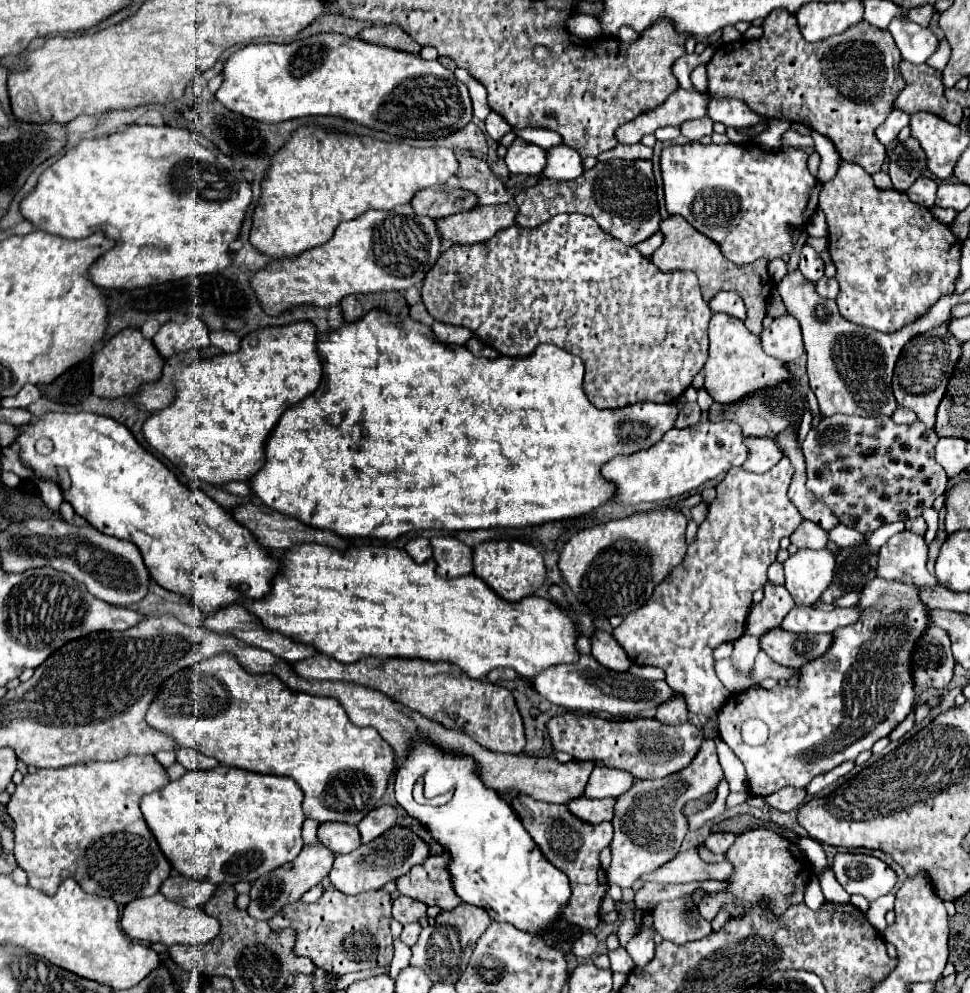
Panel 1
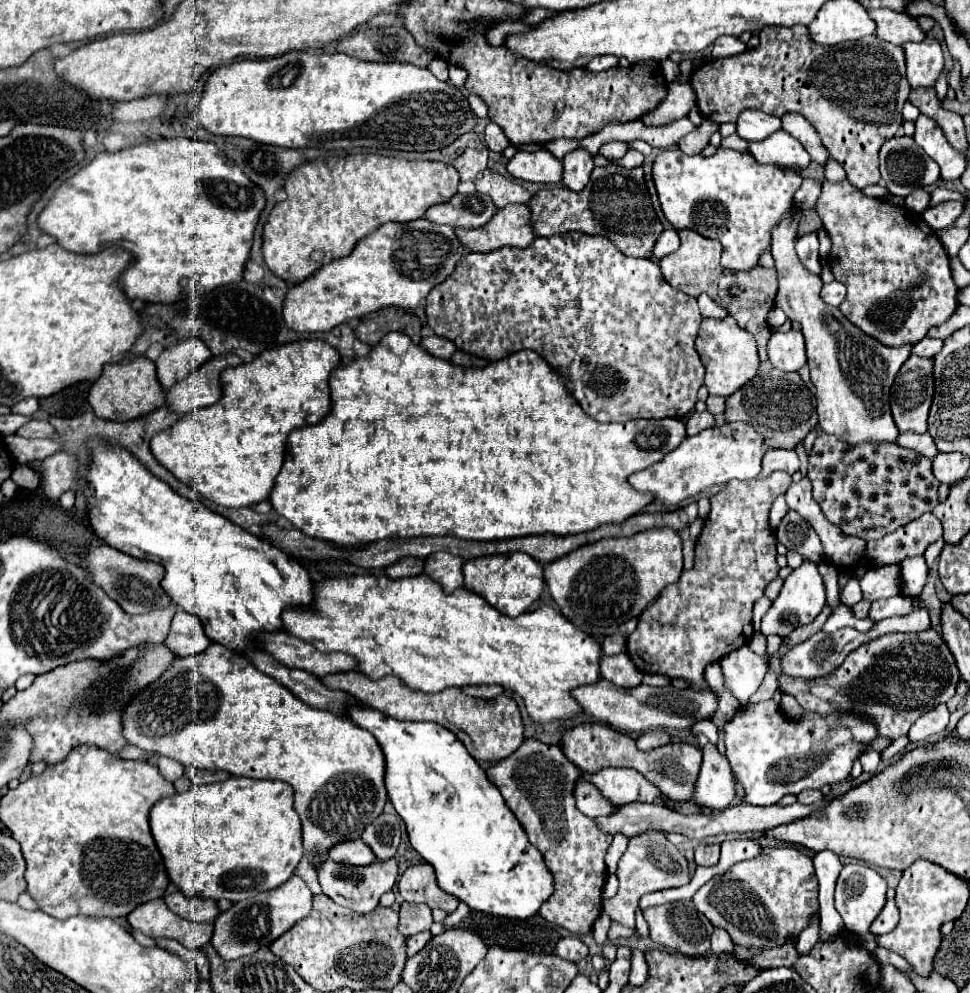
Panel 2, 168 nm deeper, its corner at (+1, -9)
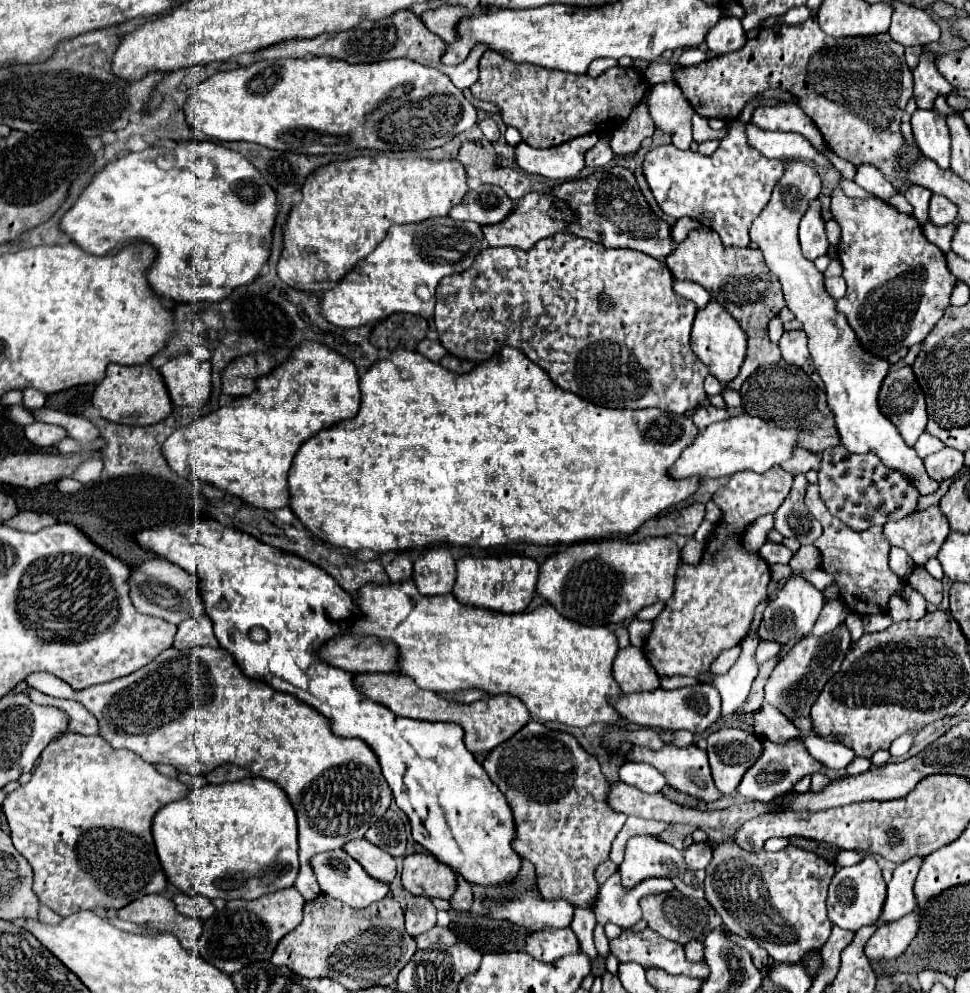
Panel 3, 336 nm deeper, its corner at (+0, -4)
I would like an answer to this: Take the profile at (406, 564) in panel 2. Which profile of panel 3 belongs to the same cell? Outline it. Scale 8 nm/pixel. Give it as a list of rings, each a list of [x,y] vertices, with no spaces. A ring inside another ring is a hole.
[[[396,554],[388,564],[386,564],[386,574],[390,582],[404,582],[412,578],[412,558],[408,554]]]

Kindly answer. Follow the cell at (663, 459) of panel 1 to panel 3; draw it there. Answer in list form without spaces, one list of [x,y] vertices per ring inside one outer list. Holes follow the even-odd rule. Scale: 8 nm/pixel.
[[[742,414],[736,418],[710,424],[706,430],[702,430],[696,436],[696,440],[680,454],[674,466],[668,468],[668,476],[672,476],[674,480],[690,478],[690,476],[706,480],[706,478],[732,476],[744,470],[762,474],[774,464],[788,460],[792,448],[796,448],[796,430],[782,430],[758,416]]]

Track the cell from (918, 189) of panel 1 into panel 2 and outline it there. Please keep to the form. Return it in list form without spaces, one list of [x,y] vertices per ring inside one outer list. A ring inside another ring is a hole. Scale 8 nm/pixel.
[[[915,189],[905,197],[905,205],[917,213],[923,213],[929,205],[929,193],[925,189]]]

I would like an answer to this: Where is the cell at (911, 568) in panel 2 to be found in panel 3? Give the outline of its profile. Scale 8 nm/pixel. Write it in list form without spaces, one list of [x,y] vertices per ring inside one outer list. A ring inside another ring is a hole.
[[[904,582],[904,588],[902,588],[900,596],[898,594],[892,596],[888,608],[892,608],[892,610],[888,610],[888,614],[894,622],[918,620],[920,616],[926,614],[926,600],[908,582]]]

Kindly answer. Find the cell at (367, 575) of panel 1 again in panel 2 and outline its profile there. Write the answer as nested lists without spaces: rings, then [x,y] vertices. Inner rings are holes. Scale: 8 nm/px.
[[[355,575],[355,577],[349,577],[349,579],[343,579],[343,577],[331,577],[327,581],[319,581],[315,583],[315,601],[311,607],[307,609],[285,609],[283,611],[283,625],[285,625],[285,631],[307,641],[307,643],[313,643],[319,651],[323,653],[331,653],[331,651],[343,651],[343,653],[349,653],[353,655],[359,665],[357,669],[361,673],[365,673],[369,679],[377,681],[377,679],[383,679],[383,677],[399,677],[409,689],[415,689],[415,691],[423,691],[423,693],[439,693],[447,687],[465,687],[465,685],[501,685],[503,689],[519,695],[527,707],[527,713],[533,721],[537,723],[549,723],[549,721],[563,721],[563,719],[573,719],[573,717],[579,717],[583,715],[583,709],[581,705],[573,699],[571,691],[581,687],[581,685],[593,685],[601,679],[601,673],[599,673],[599,657],[601,657],[601,645],[587,633],[583,633],[581,629],[577,629],[575,625],[571,625],[561,613],[557,613],[553,607],[539,607],[537,611],[529,611],[529,613],[523,613],[519,617],[507,617],[507,615],[501,615],[497,609],[493,609],[483,597],[467,591],[465,587],[459,587],[457,591],[453,593],[443,593],[441,585],[437,585],[435,581],[431,581],[429,577],[405,577],[405,579],[399,579],[399,581],[393,581],[389,577],[377,577],[377,575]]]

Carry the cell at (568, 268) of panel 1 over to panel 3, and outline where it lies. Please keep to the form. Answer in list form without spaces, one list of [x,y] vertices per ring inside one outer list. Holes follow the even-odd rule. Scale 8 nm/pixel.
[[[560,232],[560,234],[554,234],[554,236],[540,240],[530,250],[508,248],[508,246],[486,248],[476,256],[472,268],[440,280],[440,284],[436,288],[434,322],[436,322],[436,330],[438,330],[438,336],[440,336],[440,342],[444,344],[444,348],[452,356],[458,356],[462,360],[482,362],[482,360],[488,360],[502,346],[512,346],[512,348],[522,350],[534,364],[538,364],[542,370],[546,370],[556,386],[560,386],[562,390],[568,390],[588,402],[594,402],[598,406],[630,408],[630,410],[654,406],[664,412],[686,414],[686,412],[692,412],[694,408],[698,408],[700,402],[706,400],[706,392],[704,392],[702,384],[704,384],[704,378],[708,376],[708,368],[704,368],[704,364],[700,360],[696,360],[696,354],[690,350],[690,344],[688,344],[690,330],[692,330],[698,308],[688,298],[676,294],[672,284],[674,284],[674,278],[672,278],[670,270],[666,268],[666,264],[662,264],[660,260],[652,260],[652,256],[648,256],[644,252],[636,252],[636,250],[628,250],[628,248],[608,250],[598,242],[572,236],[570,232]]]

